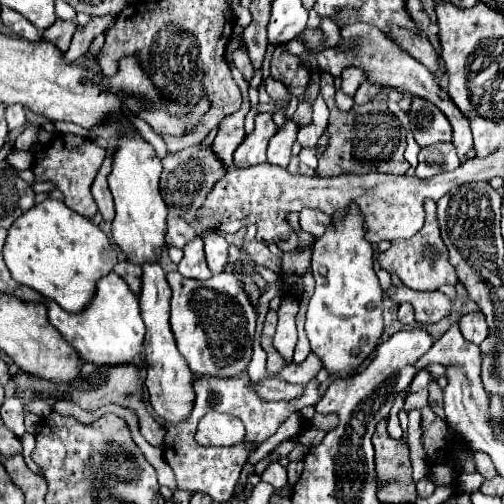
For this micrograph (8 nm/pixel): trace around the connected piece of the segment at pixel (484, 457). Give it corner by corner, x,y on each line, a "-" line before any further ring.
474,452
474,464
476,464
476,472
480,472
486,480
494,478
498,472
494,470
494,464
490,462
490,456
488,454
482,454
482,452

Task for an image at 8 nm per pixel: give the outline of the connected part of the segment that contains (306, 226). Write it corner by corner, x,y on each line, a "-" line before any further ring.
304,208
300,212
300,228
304,232
310,232
312,236
322,236
326,232
326,228
332,224
332,218
318,212
318,210
310,210
310,208

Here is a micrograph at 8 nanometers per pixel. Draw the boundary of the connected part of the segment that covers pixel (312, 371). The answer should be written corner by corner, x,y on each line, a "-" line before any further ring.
310,354
302,364
288,364
280,374
276,374
276,378
290,382
290,384
306,384
320,370
322,370
322,362
314,354

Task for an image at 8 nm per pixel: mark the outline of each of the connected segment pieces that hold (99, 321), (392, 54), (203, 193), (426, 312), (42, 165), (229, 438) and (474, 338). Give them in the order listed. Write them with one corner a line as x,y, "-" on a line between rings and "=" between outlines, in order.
110,272
102,280
98,280
98,292
88,304
86,310
80,314
70,314
62,310
56,302
48,304
48,318
50,324
62,334
70,346
78,352
84,362
96,366
118,366
118,364
132,364
142,366
142,342
144,342
144,322
140,318
138,298
132,294
128,284
116,274
=
350,24
343,26
340,30
341,36
344,41
352,44
350,50
324,50
320,54
310,54
310,52
304,52
300,54
302,58
302,64
308,66
308,70
318,72
318,70
328,70
332,76
340,76
342,70
346,66
360,66
368,72
368,80
372,82
378,82
382,84
384,88
394,88
394,90
400,90
400,92
410,92
412,96
418,96
418,98
426,98
430,100
432,104
436,104
444,114
446,118
450,120
452,128
454,128
454,146
456,146
456,152
460,156
460,160
466,160
466,152
472,150
472,134
470,134
470,124
466,120
466,116
456,108
456,104
450,100
448,92
440,88
440,84
436,82
434,74
430,74
430,70
426,70
426,66
422,66
418,60
410,58
410,54
406,54
400,46
396,46
392,40
388,40
376,26
370,26
370,24
=
190,146
190,148
184,148
180,152
168,154
162,160
162,166
164,166
164,170
162,170
162,176
160,176
160,192
162,192
162,198
164,198
166,206
172,208
186,222
194,222
196,220
196,210
206,200
210,188
226,172
222,162
212,154
210,148
202,150
200,146
=
404,284
390,286
384,294
398,304
402,304
402,302
412,304
414,320
422,326
430,324
430,322
438,322
440,318
448,316
450,308
452,308
452,300
446,298
442,292
416,292
=
58,134
50,146
42,152
40,158
34,160
32,172
34,172
34,182
52,182
56,188
64,194
64,204
76,212
80,212
86,218
94,218
98,208
96,202
90,194
90,186
96,178
96,172
104,160
106,152
100,148
96,142
84,136
76,134
=
213,410
200,420
195,440
203,446
234,446
242,442
244,436
245,428
240,419
=
470,312
460,318
460,330
466,340
480,344
488,336
488,326
482,312

